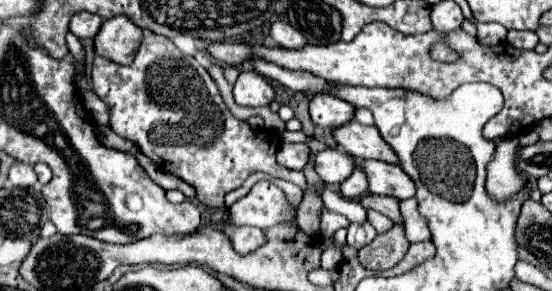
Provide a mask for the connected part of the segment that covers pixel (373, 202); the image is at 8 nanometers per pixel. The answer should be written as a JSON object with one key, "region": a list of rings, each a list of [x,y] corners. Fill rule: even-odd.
{"region":[[[367,194],[359,200],[365,208],[373,208],[381,214],[385,214],[387,218],[391,218],[395,224],[403,224],[403,214],[399,210],[399,200],[393,196],[375,196],[375,194]]]}

